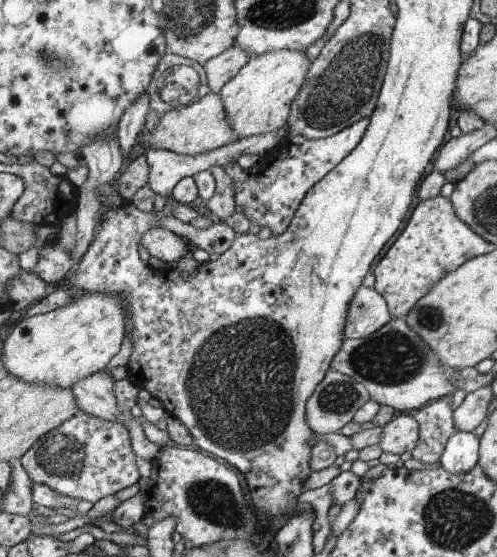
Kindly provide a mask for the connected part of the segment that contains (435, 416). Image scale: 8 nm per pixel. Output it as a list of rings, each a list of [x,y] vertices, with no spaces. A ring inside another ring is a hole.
[[[442,398],[414,412],[421,427],[421,441],[413,458],[425,464],[441,463],[448,442],[457,434],[452,398]]]

